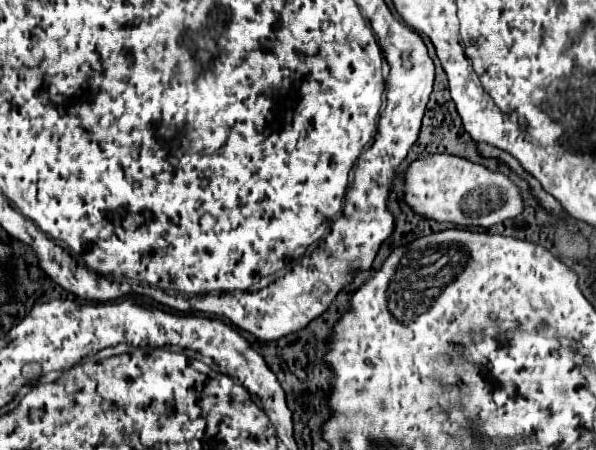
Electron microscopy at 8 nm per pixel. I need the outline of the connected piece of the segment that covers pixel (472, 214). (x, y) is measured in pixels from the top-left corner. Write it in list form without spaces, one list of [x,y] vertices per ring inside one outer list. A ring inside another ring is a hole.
[[[430,155],[414,161],[406,171],[404,199],[422,217],[458,227],[492,227],[518,217],[524,209],[522,189],[508,175],[456,155]]]

